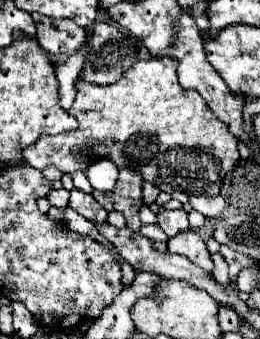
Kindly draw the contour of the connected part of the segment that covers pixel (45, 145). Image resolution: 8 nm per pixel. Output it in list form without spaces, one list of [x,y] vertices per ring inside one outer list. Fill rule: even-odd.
[[[152,58],[152,60],[136,62],[130,70],[124,72],[120,82],[110,84],[110,86],[78,82],[78,98],[68,112],[78,120],[78,128],[66,134],[38,138],[30,148],[24,150],[24,160],[30,166],[42,170],[52,164],[60,172],[86,170],[88,168],[86,154],[90,146],[112,140],[108,142],[110,160],[118,168],[124,168],[124,166],[136,168],[146,182],[156,182],[156,186],[164,192],[186,192],[188,196],[190,194],[218,196],[224,176],[232,170],[230,168],[230,140],[236,140],[234,134],[228,130],[228,124],[224,124],[222,120],[214,116],[214,112],[206,106],[204,98],[198,92],[184,90],[178,84],[174,60]]]

